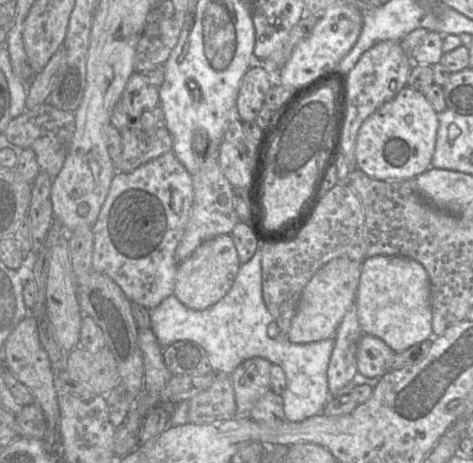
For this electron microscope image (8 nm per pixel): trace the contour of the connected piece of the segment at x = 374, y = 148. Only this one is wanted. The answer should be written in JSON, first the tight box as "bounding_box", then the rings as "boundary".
{"bounding_box":[356,86,439,181],"boundary":[[[405,86],[362,123],[356,137],[356,168],[381,181],[415,179],[431,167],[439,127],[437,114],[423,93]]]}

